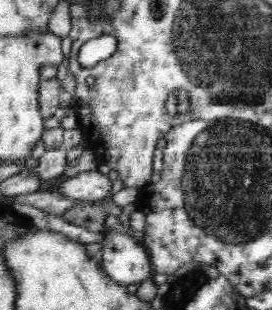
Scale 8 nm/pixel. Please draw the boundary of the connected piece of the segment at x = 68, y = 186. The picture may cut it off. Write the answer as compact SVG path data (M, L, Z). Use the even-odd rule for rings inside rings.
M87 170L77 176L68 177L57 191L73 201L81 202L109 198L111 188L113 183L108 176L97 170Z

